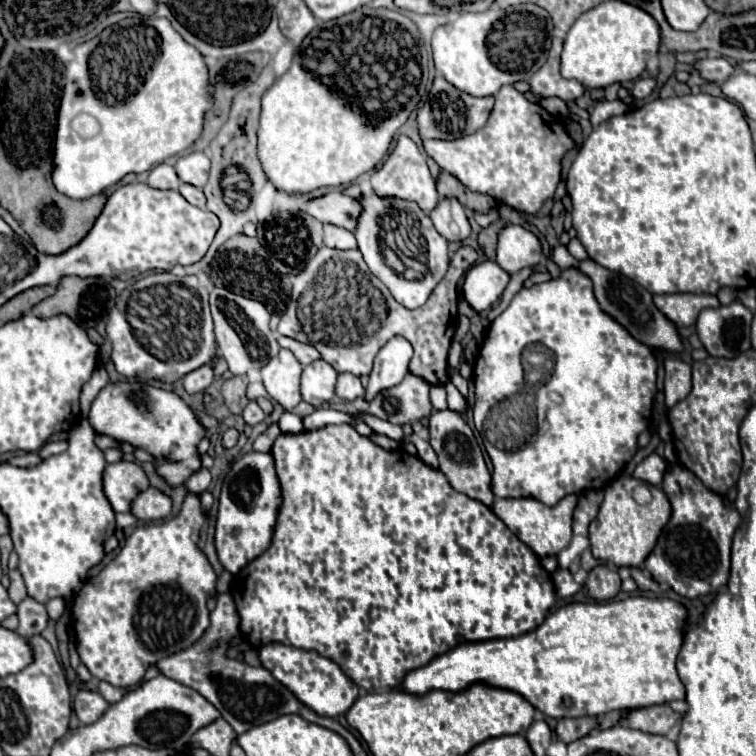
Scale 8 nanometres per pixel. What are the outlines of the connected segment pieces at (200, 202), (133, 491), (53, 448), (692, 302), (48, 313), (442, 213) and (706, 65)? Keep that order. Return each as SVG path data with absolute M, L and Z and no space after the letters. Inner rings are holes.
M181 184L179 186L179 192L183 194L183 198L187 202L191 202L193 206L199 206L199 208L205 208L205 194L201 188L193 186L193 184Z
M135 462L107 464L103 470L103 492L115 512L129 512L135 496L149 488L149 480Z
M47 442L41 450L39 450L39 456L41 458L49 458L49 456L53 456L53 454L59 454L59 452L63 452L67 448L67 444L65 442Z
M661 294L661 296L655 296L653 302L679 328L695 324L703 308L719 306L719 300L715 294Z
M65 276L57 292L45 300L41 300L37 306L33 306L33 314L37 318L51 318L55 314L67 314L69 318L79 318L79 304L83 292L89 288L89 280L77 278L77 276Z
M441 198L439 204L429 212L429 218L445 240L463 240L471 232L465 208L461 202L457 202L457 198Z
M719 56L719 58L701 58L693 64L693 68L699 72L699 76L703 80L715 82L715 84L723 84L725 80L729 80L737 74L735 66L723 56Z

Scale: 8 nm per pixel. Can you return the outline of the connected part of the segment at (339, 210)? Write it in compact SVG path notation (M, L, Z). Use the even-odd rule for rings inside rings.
M327 192L319 198L307 200L307 214L317 218L319 222L329 222L347 230L355 230L357 214L361 212L361 206L355 198L347 198L341 192Z

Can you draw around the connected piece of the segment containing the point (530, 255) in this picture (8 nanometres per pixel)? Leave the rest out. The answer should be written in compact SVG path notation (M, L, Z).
M507 224L497 236L497 264L515 274L525 266L535 266L543 258L537 236L523 226Z

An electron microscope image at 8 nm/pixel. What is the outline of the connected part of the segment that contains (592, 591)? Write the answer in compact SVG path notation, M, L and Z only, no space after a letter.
M601 564L601 566L595 566L593 570L589 570L585 586L587 586L591 598L609 600L621 590L621 578L615 568Z

